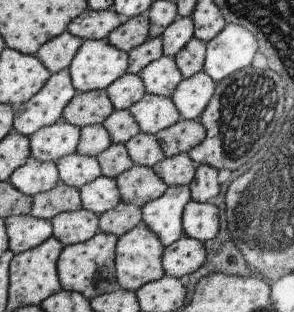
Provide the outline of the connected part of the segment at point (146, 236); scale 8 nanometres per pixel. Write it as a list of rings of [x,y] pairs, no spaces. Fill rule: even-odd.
[[[141,221],[129,232],[119,236],[114,247],[118,287],[135,292],[143,284],[163,277],[163,248],[158,237]]]

